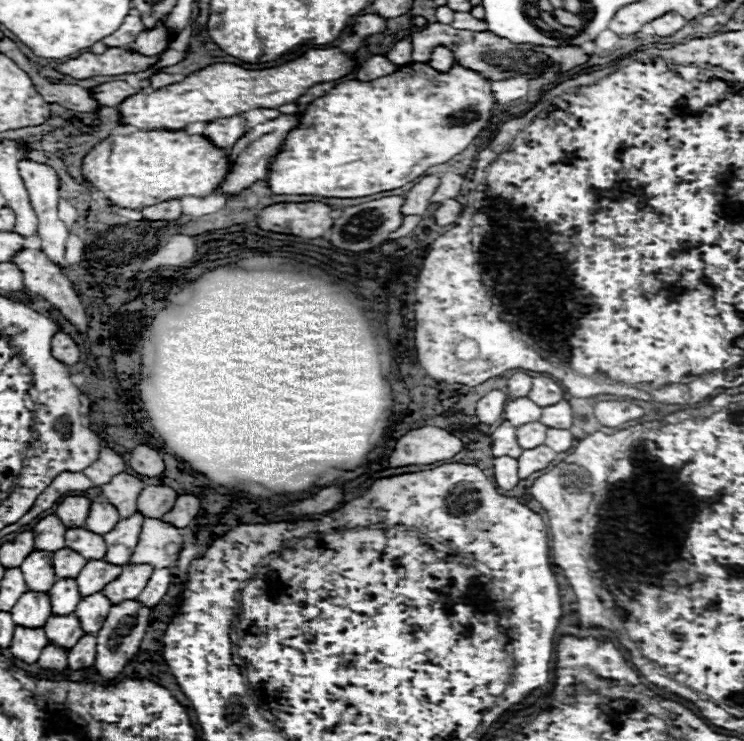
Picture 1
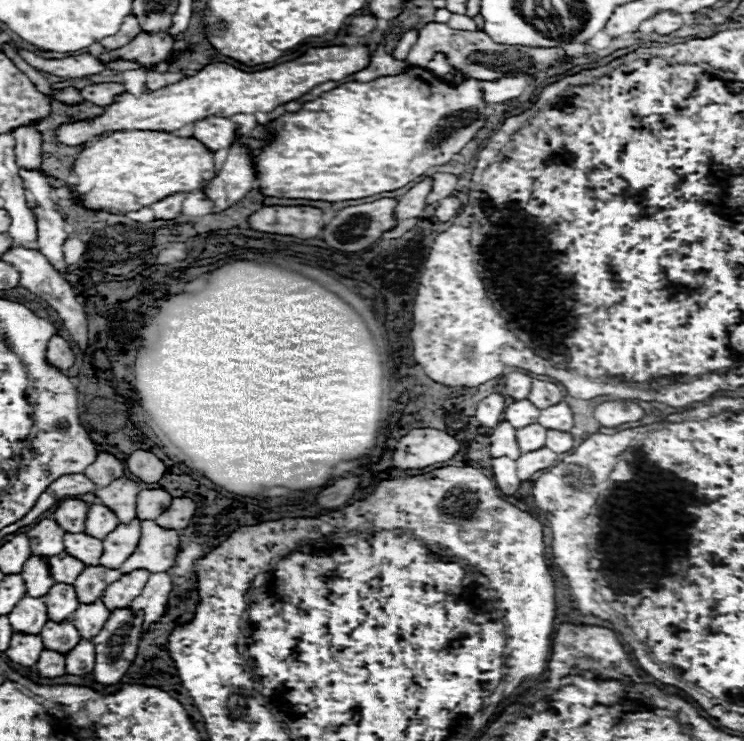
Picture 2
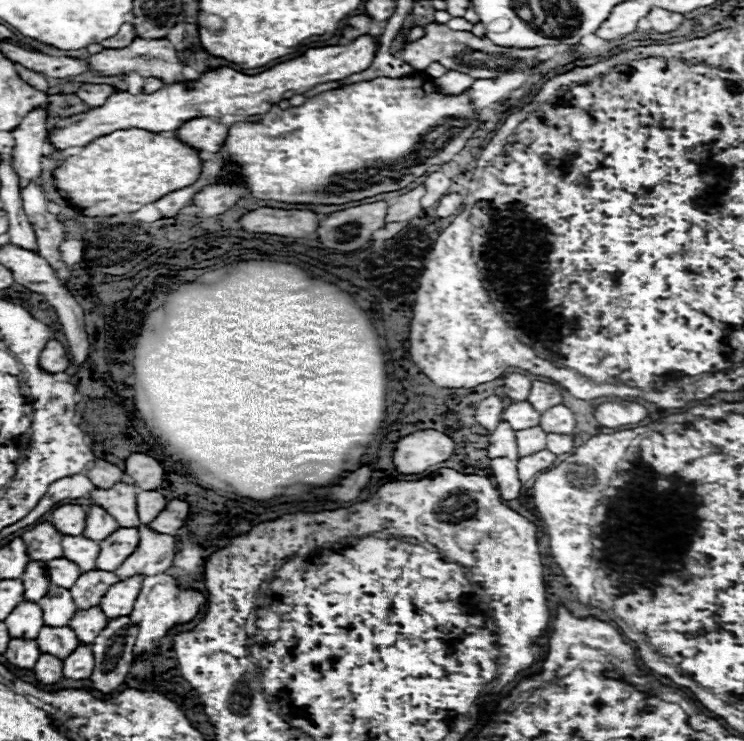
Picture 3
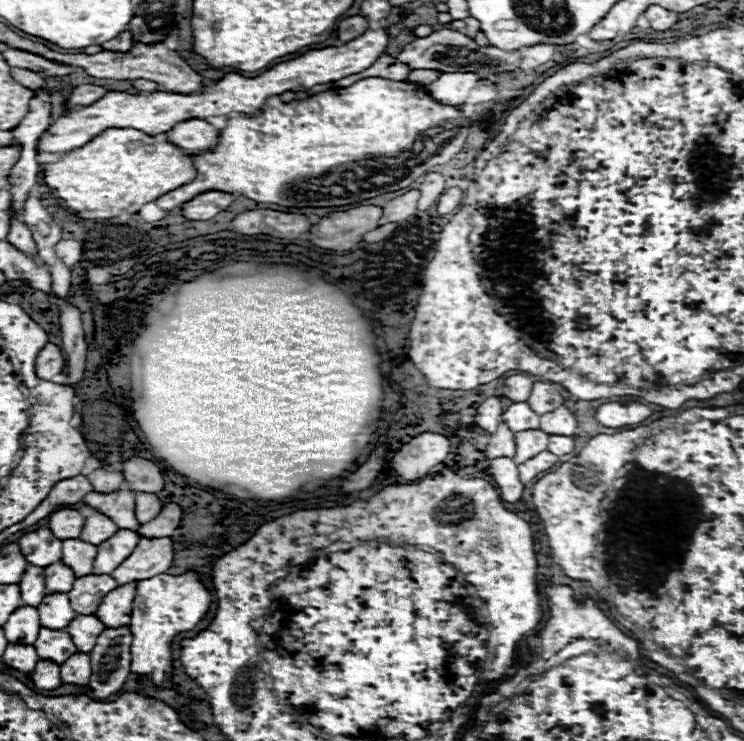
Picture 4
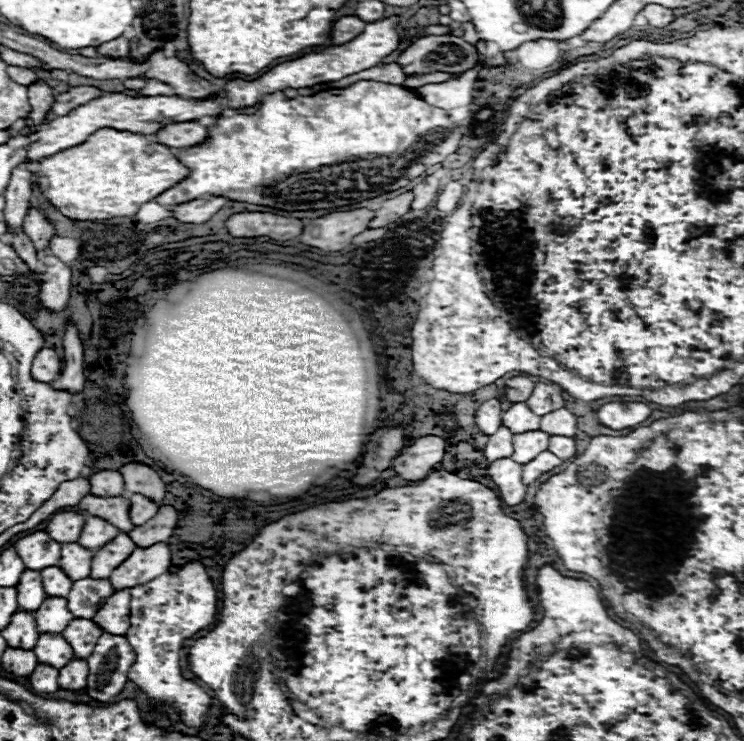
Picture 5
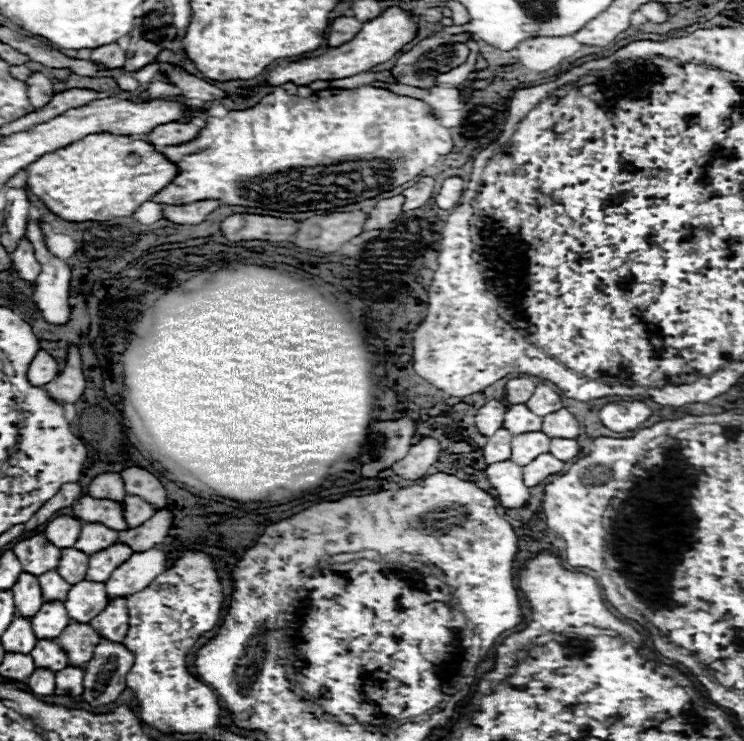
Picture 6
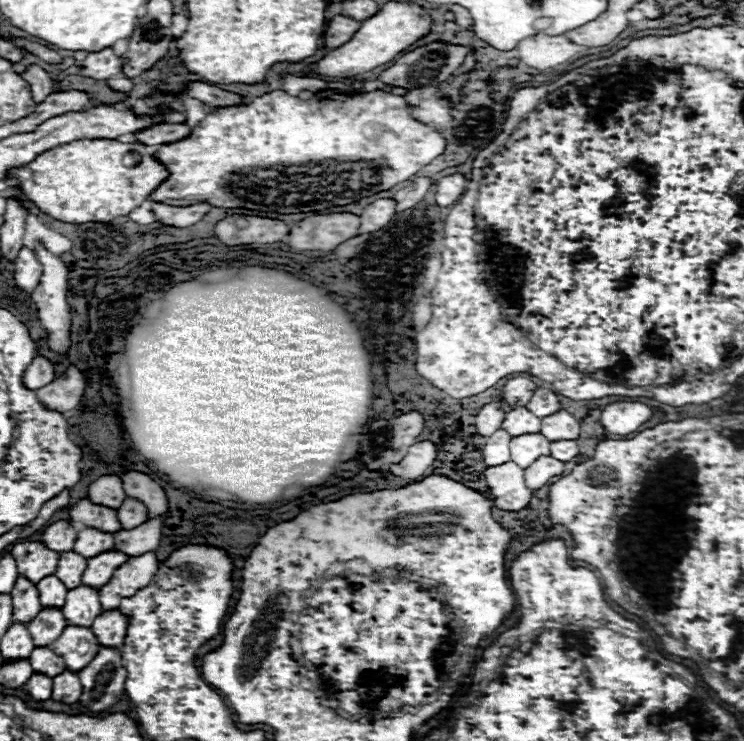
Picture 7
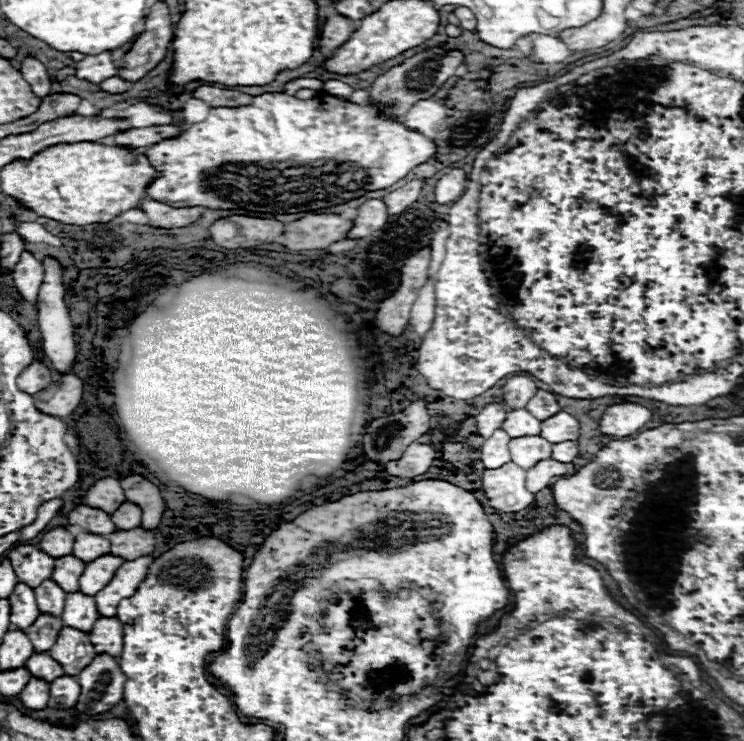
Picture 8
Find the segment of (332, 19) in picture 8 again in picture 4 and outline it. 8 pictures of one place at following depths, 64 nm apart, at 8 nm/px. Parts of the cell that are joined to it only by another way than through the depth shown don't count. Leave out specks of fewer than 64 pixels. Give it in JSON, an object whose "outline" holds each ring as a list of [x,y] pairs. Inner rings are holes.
{"outline":[[[350,16],[350,18],[340,20],[340,24],[336,28],[336,34],[338,34],[338,40],[350,42],[352,38],[364,34],[366,28],[368,28],[368,20],[366,18],[362,18],[362,16]]]}

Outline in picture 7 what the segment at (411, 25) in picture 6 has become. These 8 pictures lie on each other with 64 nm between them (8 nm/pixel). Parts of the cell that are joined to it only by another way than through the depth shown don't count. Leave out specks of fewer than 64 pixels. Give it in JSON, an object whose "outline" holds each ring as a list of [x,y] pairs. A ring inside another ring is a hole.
{"outline":[[[386,2],[380,14],[376,14],[376,18],[366,18],[360,24],[360,30],[352,36],[352,40],[348,40],[344,46],[336,50],[330,50],[320,62],[312,64],[310,70],[336,78],[352,78],[364,74],[380,64],[394,60],[410,44],[424,38],[430,32],[430,28],[432,28],[432,18],[422,6],[408,2]]]}

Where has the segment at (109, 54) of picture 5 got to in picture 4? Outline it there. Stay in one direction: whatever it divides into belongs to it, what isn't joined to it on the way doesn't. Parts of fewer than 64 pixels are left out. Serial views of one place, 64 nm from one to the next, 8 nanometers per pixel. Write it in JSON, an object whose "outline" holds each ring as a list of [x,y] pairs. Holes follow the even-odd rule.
{"outline":[[[122,32],[120,36],[112,38],[112,42],[104,42],[102,48],[112,50],[112,52],[128,52],[132,48],[132,36],[130,32]]]}

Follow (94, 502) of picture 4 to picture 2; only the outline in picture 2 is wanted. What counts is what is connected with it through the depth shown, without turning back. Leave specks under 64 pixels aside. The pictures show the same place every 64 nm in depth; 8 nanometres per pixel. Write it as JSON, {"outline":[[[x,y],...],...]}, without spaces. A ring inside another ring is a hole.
{"outline":[[[118,478],[106,488],[98,488],[94,494],[102,500],[106,508],[110,508],[122,524],[128,524],[136,518],[136,496],[140,492],[140,484],[128,478]]]}

